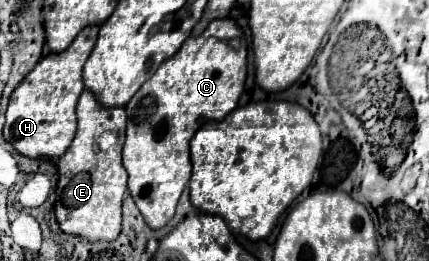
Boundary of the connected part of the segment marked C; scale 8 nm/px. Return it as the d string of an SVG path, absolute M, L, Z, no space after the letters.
M212 20L198 38L186 38L182 48L126 104L128 126L122 164L128 172L128 192L152 230L166 226L174 216L180 194L190 180L190 138L206 120L222 120L238 106L246 80L246 56L248 48L234 20Z

